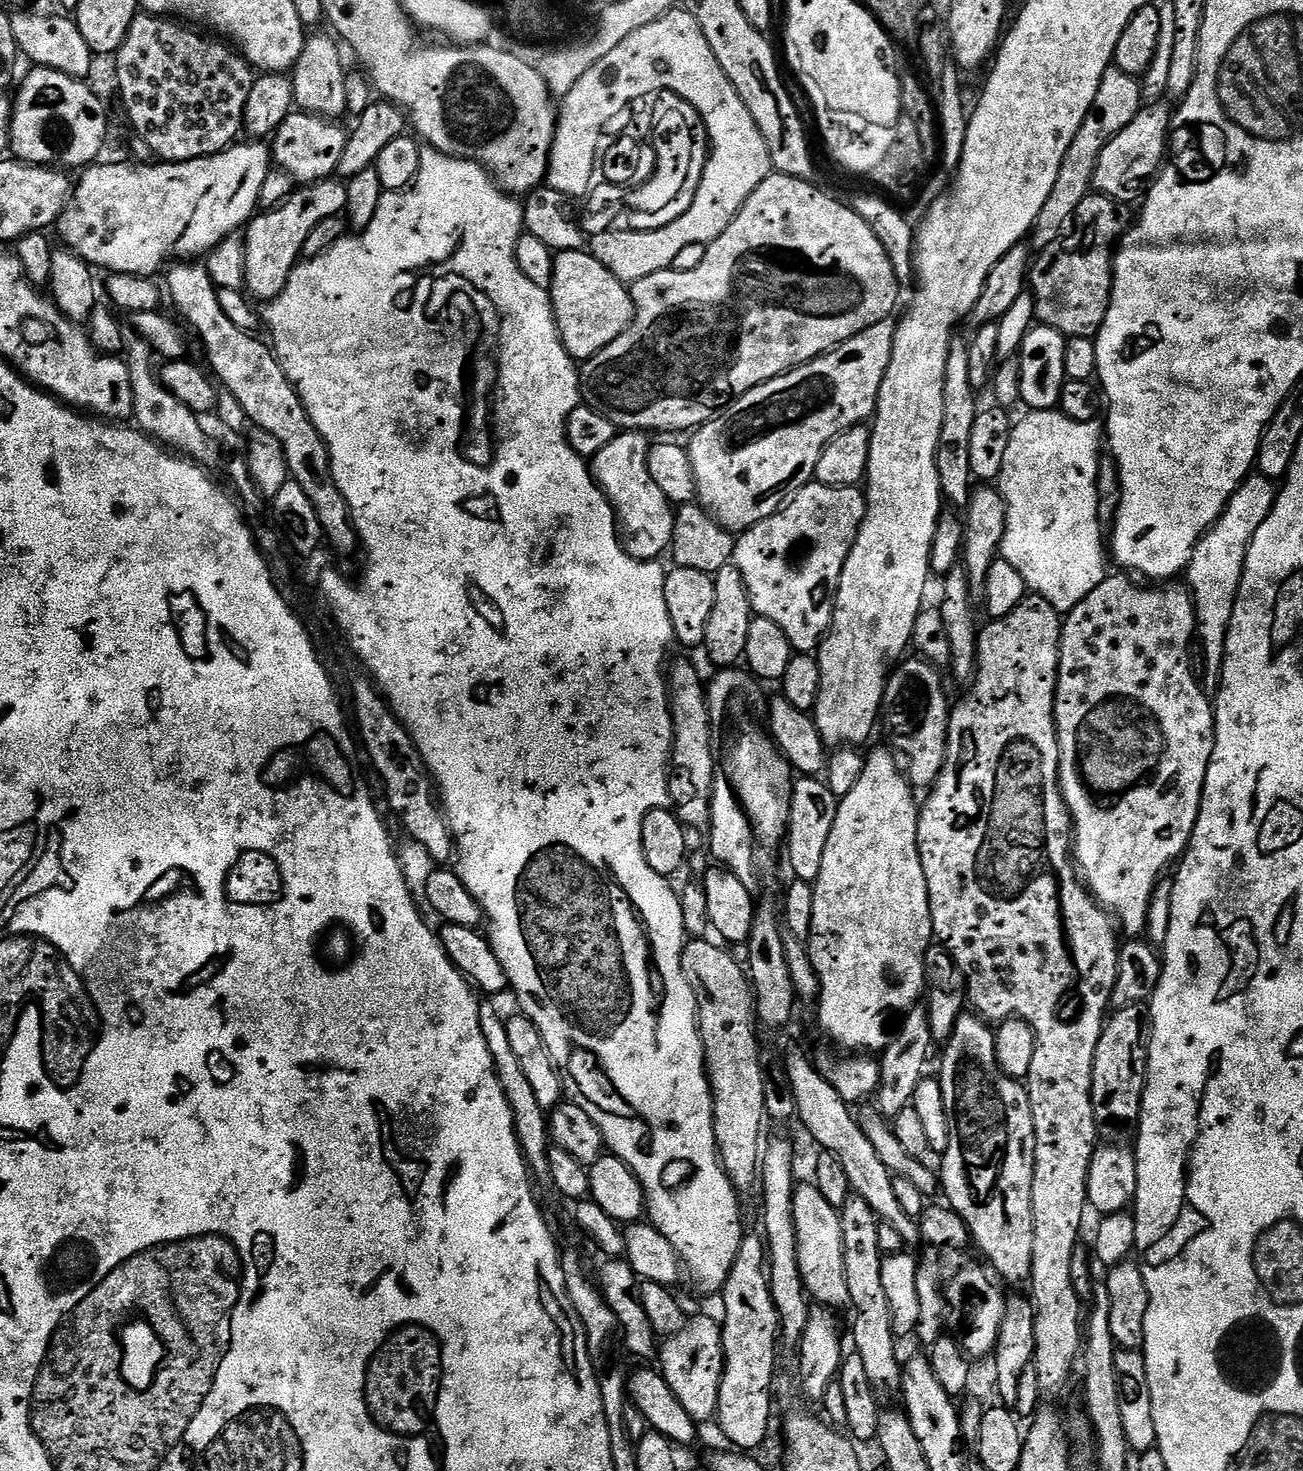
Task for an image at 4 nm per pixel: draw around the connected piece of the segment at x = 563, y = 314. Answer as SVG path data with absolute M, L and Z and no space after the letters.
M581 250L579 252L557 252L555 253L554 278L550 295L552 297L552 309L556 315L556 325L560 331L560 341L566 346L566 350L577 362L589 360L598 350L610 346L618 334L622 334L630 326L632 315L636 313L632 305L632 294L629 285L619 280L598 258L594 258L591 251Z

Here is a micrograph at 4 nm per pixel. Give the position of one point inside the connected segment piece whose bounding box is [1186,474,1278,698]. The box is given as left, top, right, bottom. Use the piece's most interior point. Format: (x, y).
(1214, 575)

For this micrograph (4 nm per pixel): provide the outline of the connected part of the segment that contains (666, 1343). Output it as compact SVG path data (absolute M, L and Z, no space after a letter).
M696 1316L685 1319L678 1334L667 1337L659 1345L659 1355L664 1356L664 1365L658 1371L663 1376L666 1386L674 1390L674 1398L686 1406L686 1414L696 1421L697 1425L713 1423L718 1410L718 1390L722 1386L724 1373L724 1343L722 1328L712 1316Z

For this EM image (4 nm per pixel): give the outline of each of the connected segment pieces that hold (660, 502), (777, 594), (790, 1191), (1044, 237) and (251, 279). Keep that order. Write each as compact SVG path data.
M623 431L617 434L596 456L591 457L592 478L616 511L618 528L624 537L626 554L636 560L660 560L672 547L676 514L674 505L662 494L658 482L650 478L648 449L650 436L646 432Z
M813 482L797 492L779 512L758 522L753 528L743 529L735 537L736 549L732 551L731 563L738 566L746 582L753 613L762 618L770 618L770 622L782 626L782 634L786 634L797 653L815 653L828 635L836 609L836 591L840 585L842 570L867 509L865 493L859 487L835 488Z
M776 1136L767 1141L762 1152L759 1183L764 1184L764 1232L768 1250L768 1285L774 1298L776 1313L780 1315L778 1340L792 1350L799 1349L800 1339L806 1330L810 1297L798 1270L798 1230L794 1228L794 1194L796 1177L796 1148L784 1136Z
M1114 66L1110 67L1110 74L1106 74L1106 82L1100 82L1102 90L1094 94L1094 102L1078 130L1074 134L1074 142L1070 142L1070 150L1066 150L1066 158L1062 158L1062 170L1058 170L1058 182L1054 182L1054 190L1050 190L1050 198L1046 198L1046 206L1042 206L1042 214L1038 214L1036 226L1030 233L1031 247L1039 250L1051 248L1065 235L1066 229L1071 225L1078 206L1093 191L1092 179L1094 170L1098 166L1098 158L1102 150L1106 150L1106 142L1110 138L1118 138L1130 122L1134 122L1134 110L1126 110L1124 114L1114 114L1114 106L1120 106L1122 102L1134 102L1134 104L1122 104L1124 108L1142 106L1136 101L1136 92L1132 88L1118 88L1118 78L1114 76Z
M329 178L297 187L277 208L269 208L253 216L242 232L244 284L247 291L257 301L260 299L260 302L271 302L280 296L288 284L290 274L305 255L304 247L307 246L312 231L323 220L328 220L339 212L341 215L347 207L345 185L339 179Z

